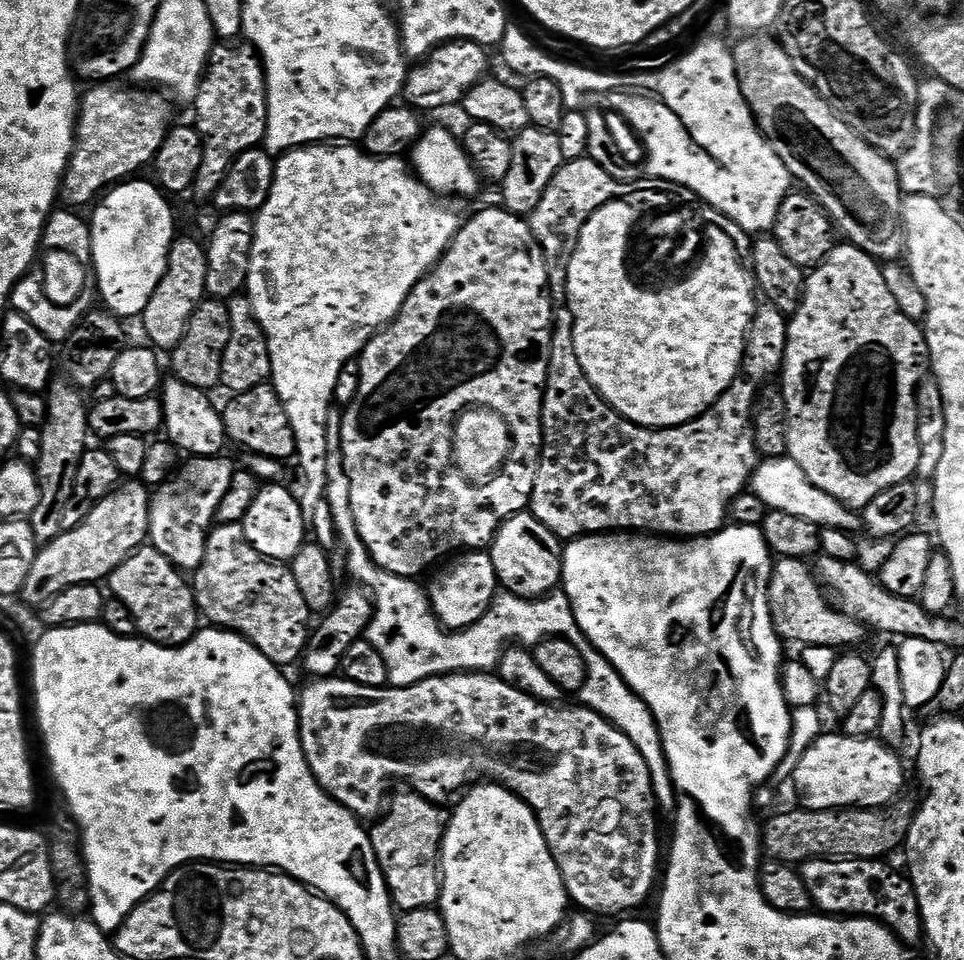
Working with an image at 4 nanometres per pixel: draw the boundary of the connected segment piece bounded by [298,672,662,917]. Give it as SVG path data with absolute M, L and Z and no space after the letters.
M449 672L446 676L431 676L414 686L394 688L367 688L358 686L354 682L343 678L316 678L304 688L304 693L298 696L298 711L300 713L300 741L302 750L306 754L306 762L314 774L314 778L340 803L346 806L346 810L353 812L358 818L381 815L386 804L388 792L388 780L401 780L401 785L407 786L411 791L420 796L425 796L433 802L444 802L447 796L455 797L463 793L465 789L477 782L495 782L509 788L515 796L522 797L534 810L538 818L538 826L542 826L542 834L550 846L550 854L558 866L558 870L564 879L564 885L568 891L568 899L577 909L589 914L601 912L604 916L616 916L628 914L631 908L636 908L652 892L652 883L657 883L656 863L661 863L660 840L656 837L656 812L658 805L656 796L652 793L650 782L650 770L646 770L646 758L638 754L638 746L630 742L622 730L618 730L607 720L591 712L583 706L576 708L560 708L559 703L546 700L535 700L530 694L510 686L499 675L488 672Z

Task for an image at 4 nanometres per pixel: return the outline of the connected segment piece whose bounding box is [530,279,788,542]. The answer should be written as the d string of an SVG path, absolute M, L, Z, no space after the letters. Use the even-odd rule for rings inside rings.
M553 279L550 291L552 345L542 406L544 447L540 449L536 481L532 484L532 515L564 542L575 540L577 536L617 530L635 530L665 538L695 538L719 532L725 527L727 520L724 519L729 519L733 500L749 487L752 474L756 471L758 453L752 433L754 401L758 388L769 383L769 379L783 369L788 341L787 315L768 301L759 301L748 327L741 375L717 398L716 403L707 412L685 424L673 428L643 428L614 411L600 397L590 378L586 378L582 362L578 362L578 354L574 350L567 283L563 279Z

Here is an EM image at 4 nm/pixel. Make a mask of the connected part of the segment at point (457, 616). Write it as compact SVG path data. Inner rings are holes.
M465 550L453 555L443 566L437 567L431 576L432 581L427 581L426 584L428 601L432 604L436 619L448 630L469 628L478 623L498 595L494 562L491 555L484 550Z

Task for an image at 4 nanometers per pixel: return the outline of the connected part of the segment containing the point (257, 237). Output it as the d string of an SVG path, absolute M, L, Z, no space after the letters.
M321 142L303 148L293 148L285 152L275 161L273 185L265 204L255 213L252 225L252 253L250 254L250 270L246 285L246 299L254 318L262 326L268 339L270 350L270 366L272 367L271 387L276 389L278 398L286 410L286 418L290 418L290 430L294 430L296 439L295 463L300 463L300 485L295 485L296 501L302 506L302 518L305 522L310 518L309 507L325 500L324 491L328 485L328 439L326 426L328 417L334 406L333 392L338 384L338 376L344 364L359 357L365 346L381 328L390 324L397 313L402 310L410 290L428 272L431 272L437 261L444 255L452 239L456 237L462 220L456 217L444 204L437 193L432 192L410 171L407 159L400 156L374 157L352 142Z

